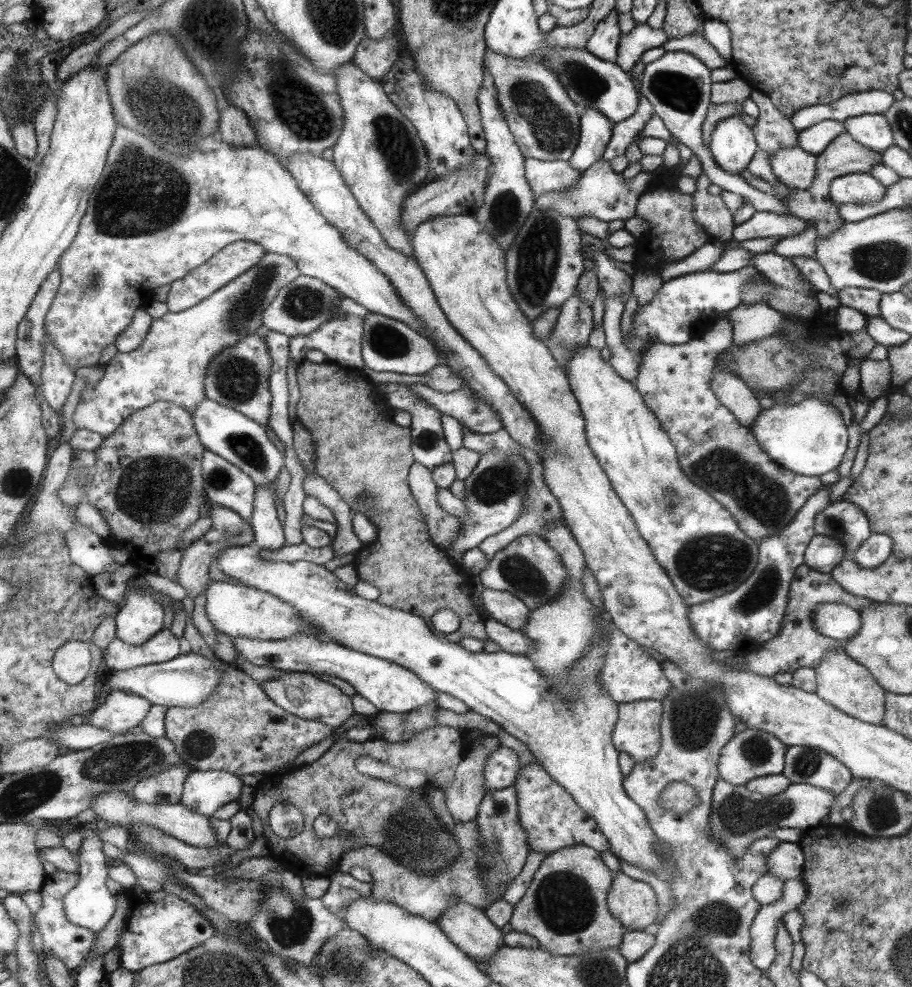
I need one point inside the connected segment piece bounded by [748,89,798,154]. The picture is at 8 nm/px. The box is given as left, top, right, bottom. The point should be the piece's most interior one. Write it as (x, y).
(773, 131)

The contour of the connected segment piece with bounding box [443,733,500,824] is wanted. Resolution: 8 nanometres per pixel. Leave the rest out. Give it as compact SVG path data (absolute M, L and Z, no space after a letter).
M481 733L456 766L453 781L443 791L445 810L459 824L473 820L485 795L482 767L486 756L500 746L495 735Z

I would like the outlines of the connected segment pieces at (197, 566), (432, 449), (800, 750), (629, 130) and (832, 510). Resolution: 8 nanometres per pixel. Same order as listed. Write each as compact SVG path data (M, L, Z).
M218 504L209 508L208 517L210 518L210 525L207 532L187 546L186 550L183 551L180 568L178 568L178 580L176 582L184 589L185 596L192 599L205 591L205 587L211 581L209 579L209 565L215 563L218 556L226 548L247 546L254 539L251 523L227 507L221 507Z
M397 384L397 389L391 393L382 394L383 400L390 406L391 409L406 410L410 415L411 430L411 452L415 462L424 466L427 470L433 470L441 466L444 462L451 462L451 450L448 450L447 444L442 433L439 411L432 406L429 406L424 400L411 393L409 385Z
M787 746L782 775L792 783L823 788L835 796L843 792L852 779L848 767L836 757L829 756L821 749L806 746Z
M639 77L631 81L638 90L637 108L633 115L625 120L620 120L612 125L611 136L607 146L605 146L602 160L611 160L619 154L624 154L628 144L634 140L634 137L642 130L647 119L653 114L653 108L649 105L649 101L641 94L641 82Z
M845 501L831 502L814 518L814 534L830 536L841 541L846 550L845 557L872 534L868 517L862 508Z

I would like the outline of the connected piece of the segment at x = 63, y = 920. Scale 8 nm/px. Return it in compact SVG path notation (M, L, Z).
M55 871L48 875L40 892L44 902L43 908L34 915L35 927L42 938L44 954L62 960L71 970L79 968L84 963L97 938L93 931L69 921L66 914L66 896L77 886L79 879L80 876L76 872Z

